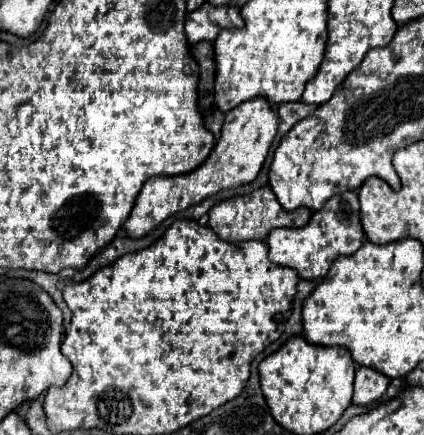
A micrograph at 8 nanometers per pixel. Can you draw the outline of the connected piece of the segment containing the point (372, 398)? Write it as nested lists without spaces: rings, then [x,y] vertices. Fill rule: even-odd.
[[[360,366],[356,370],[352,402],[362,404],[362,406],[372,404],[386,392],[388,384],[390,384],[390,380],[386,376],[382,376],[380,372],[376,372],[372,368],[366,368],[366,366]]]

